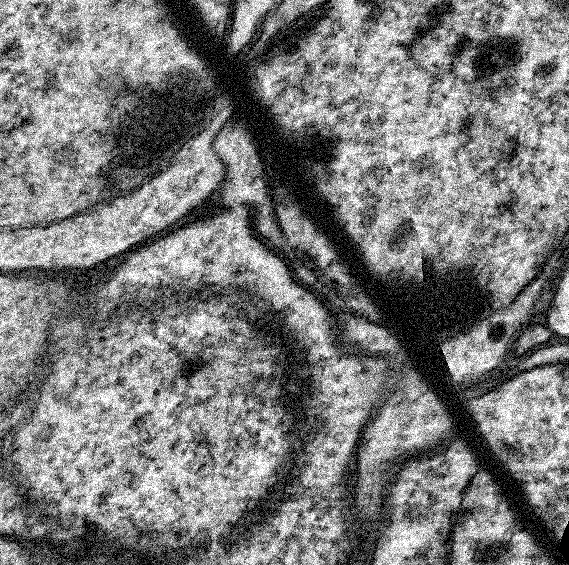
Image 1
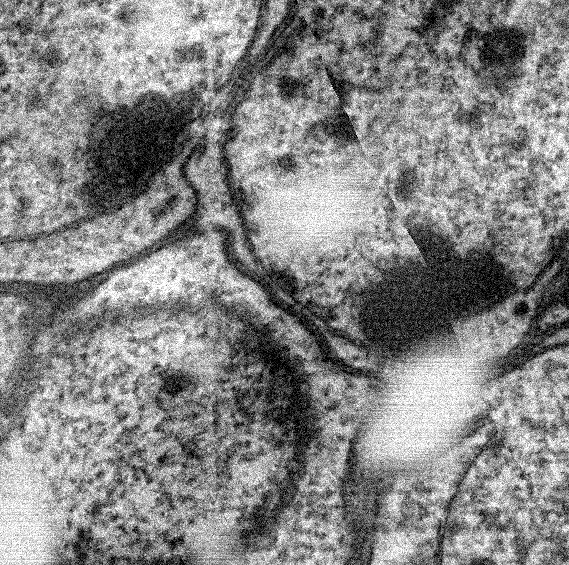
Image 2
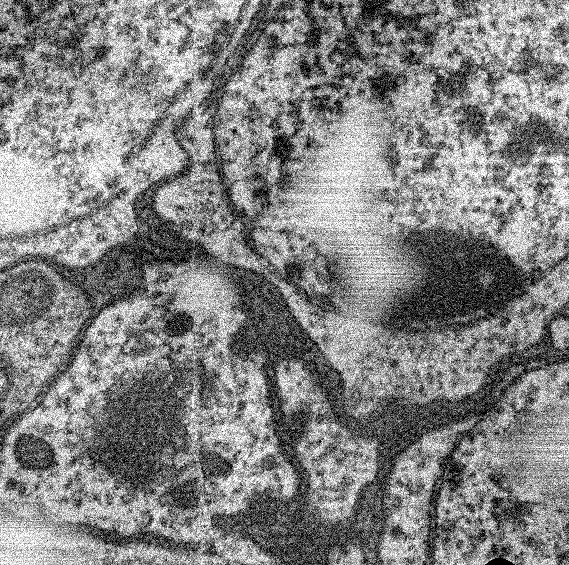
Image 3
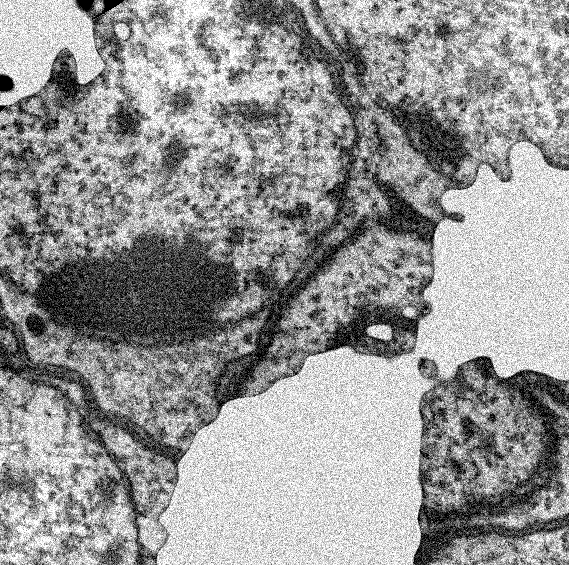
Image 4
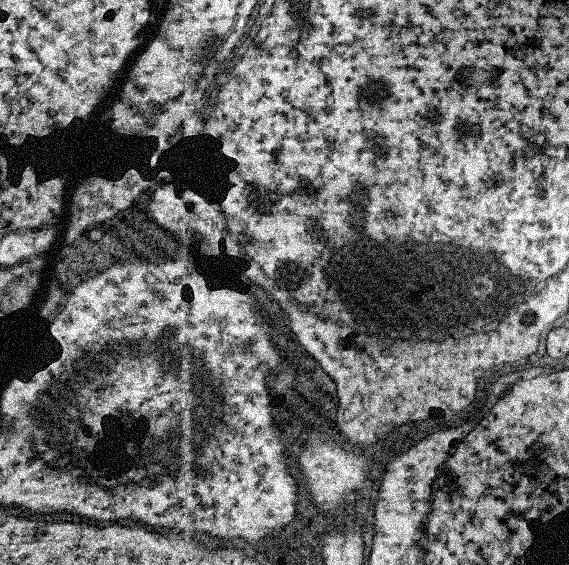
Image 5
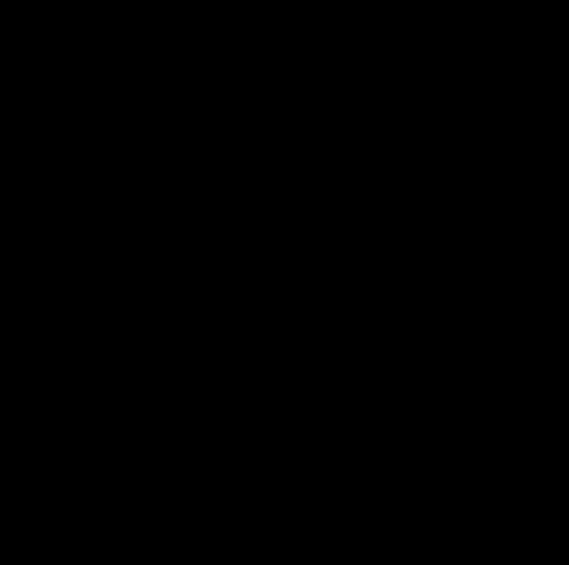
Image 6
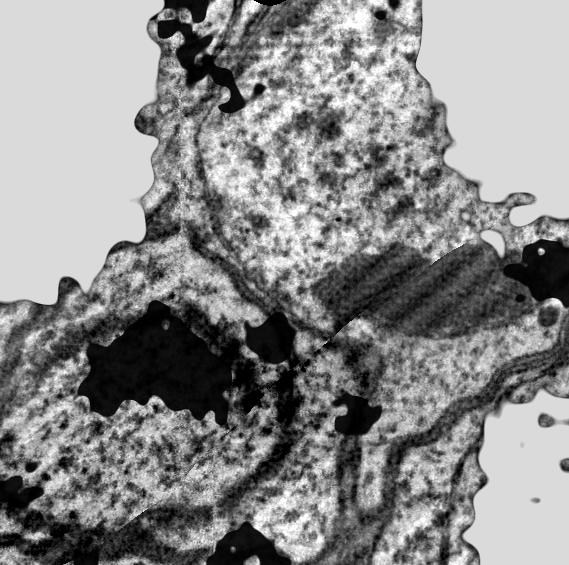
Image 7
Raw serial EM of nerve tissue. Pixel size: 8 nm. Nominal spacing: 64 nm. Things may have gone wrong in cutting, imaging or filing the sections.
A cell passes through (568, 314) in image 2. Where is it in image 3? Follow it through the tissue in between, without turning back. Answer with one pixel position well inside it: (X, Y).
(564, 330)

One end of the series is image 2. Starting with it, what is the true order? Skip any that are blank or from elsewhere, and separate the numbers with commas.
2, 1, 7, 4, 5, 3

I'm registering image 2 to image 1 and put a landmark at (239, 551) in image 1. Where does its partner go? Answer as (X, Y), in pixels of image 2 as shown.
(235, 558)

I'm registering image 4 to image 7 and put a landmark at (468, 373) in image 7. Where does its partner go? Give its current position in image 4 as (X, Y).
(116, 384)

